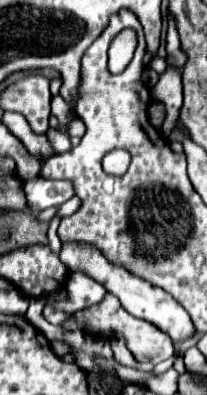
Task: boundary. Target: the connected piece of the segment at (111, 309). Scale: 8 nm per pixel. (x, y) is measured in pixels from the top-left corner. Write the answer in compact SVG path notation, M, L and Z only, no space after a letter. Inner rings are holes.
M105 294L105 298L99 302L99 304L93 304L85 310L79 310L75 314L71 314L63 324L61 324L63 332L75 332L75 330L81 330L89 336L95 336L95 338L103 338L103 340L111 340L113 336L121 334L125 338L125 346L129 348L129 352L135 356L135 360L139 362L149 362L149 364L159 364L163 360L169 360L173 358L173 340L161 332L157 326L153 326L151 322L147 320L141 320L141 318L135 318L131 316L129 312L125 312L119 304L119 300L115 300L113 294Z

